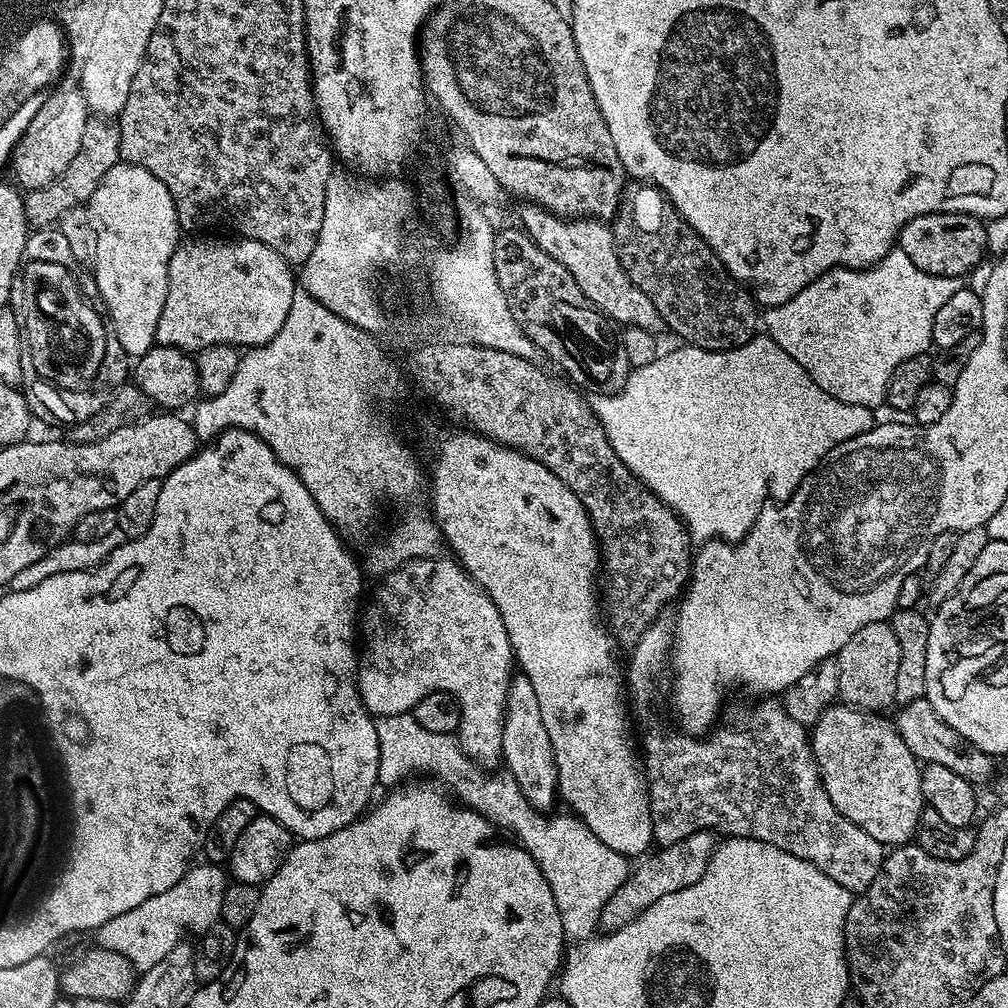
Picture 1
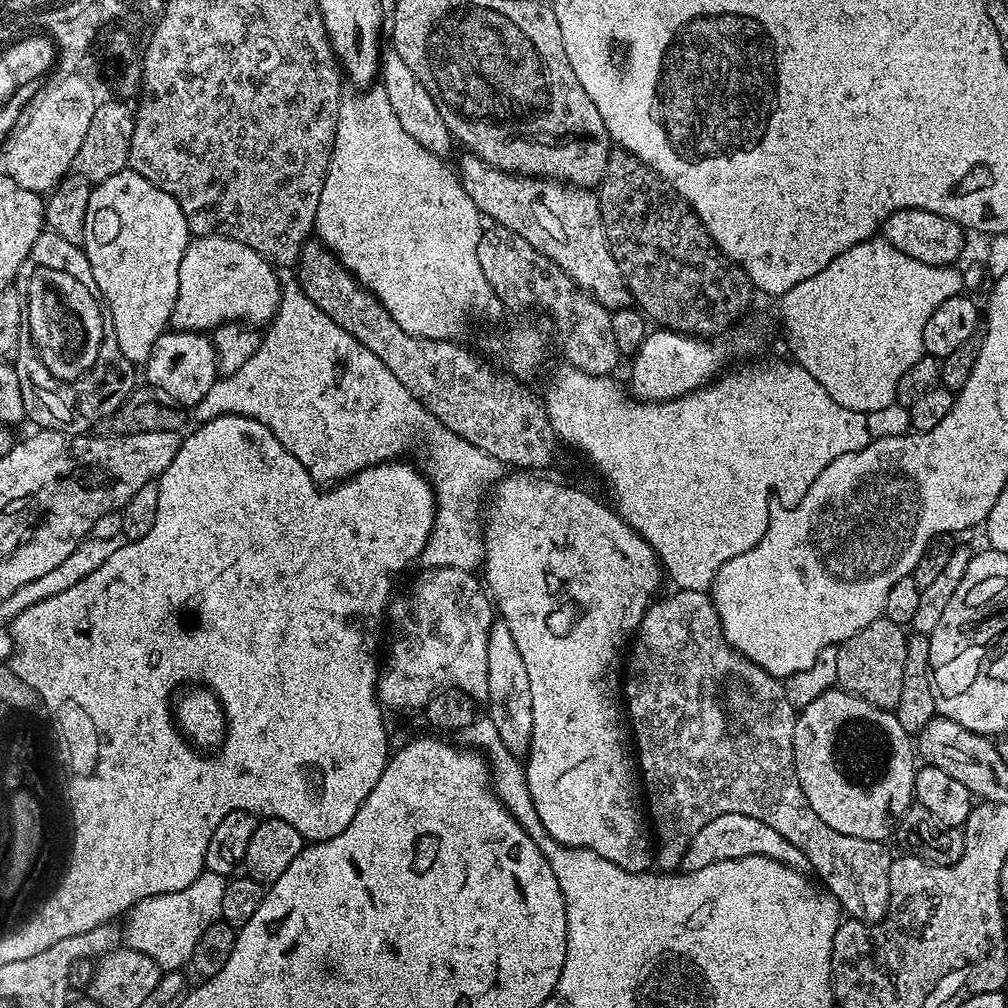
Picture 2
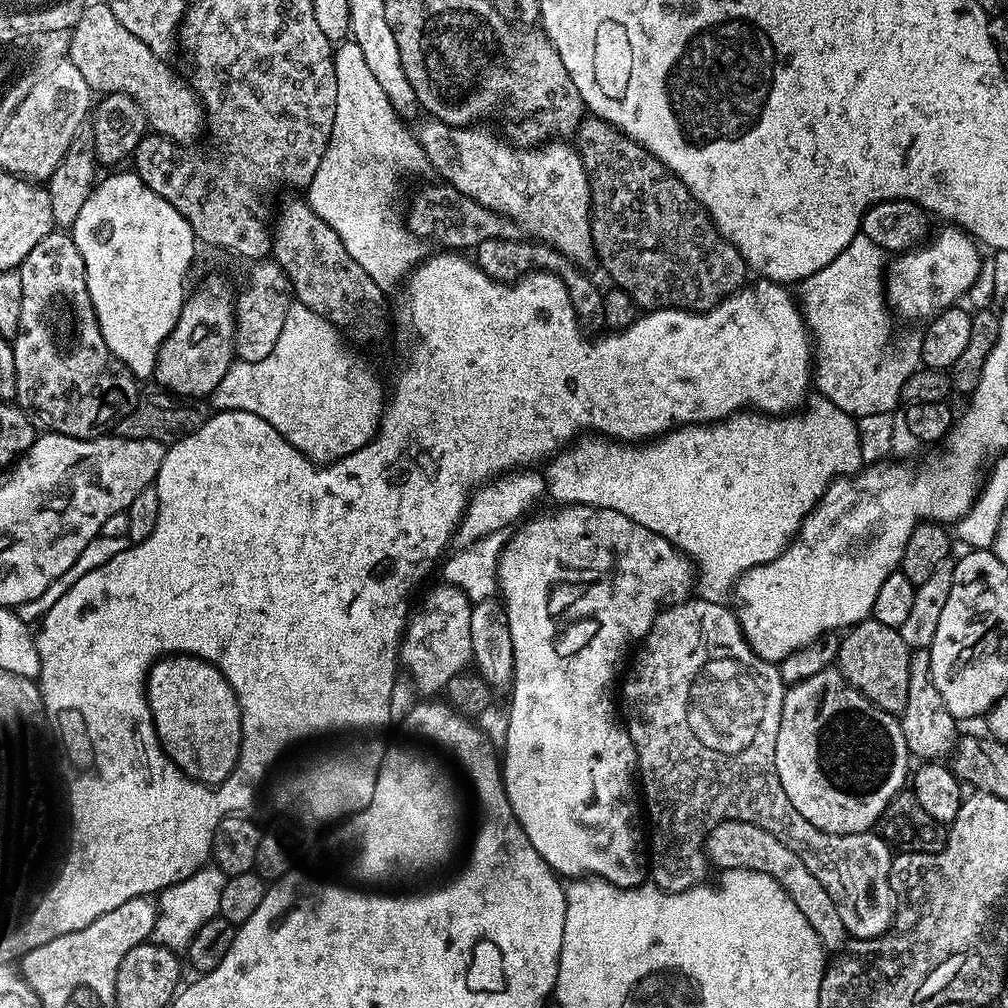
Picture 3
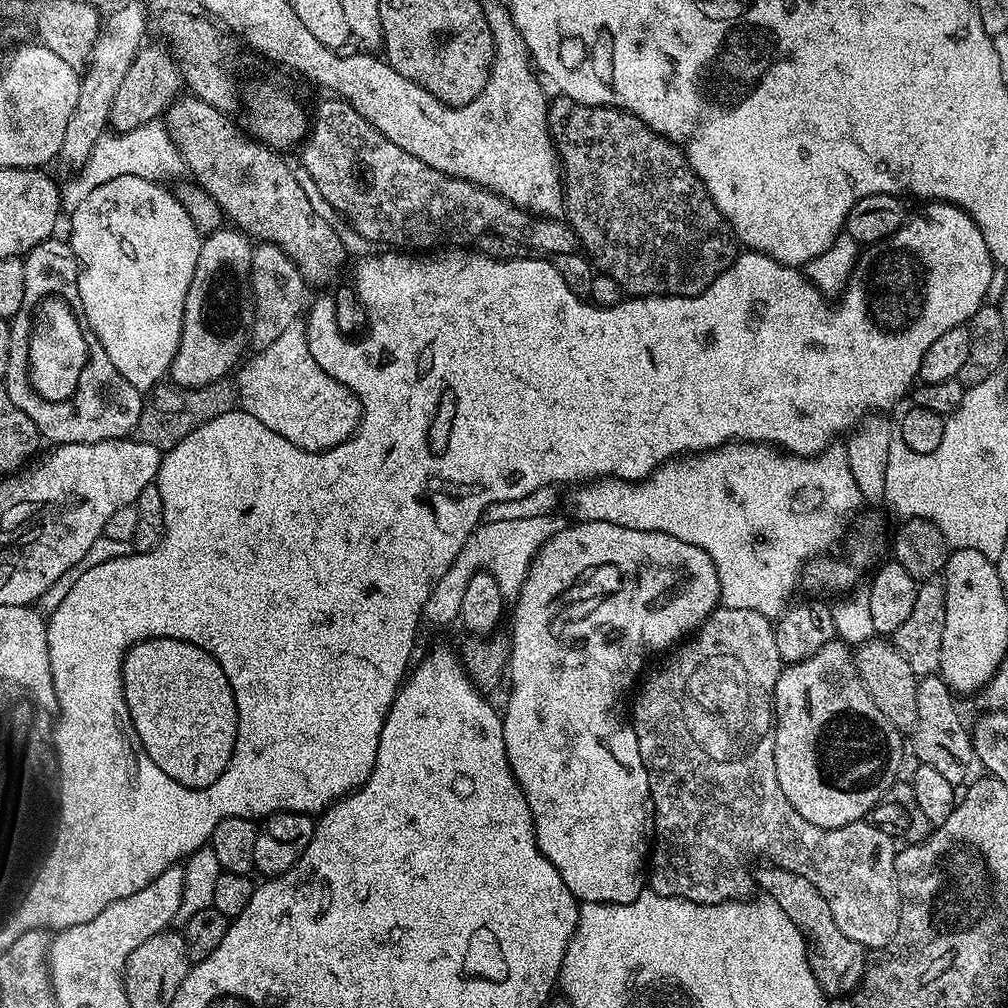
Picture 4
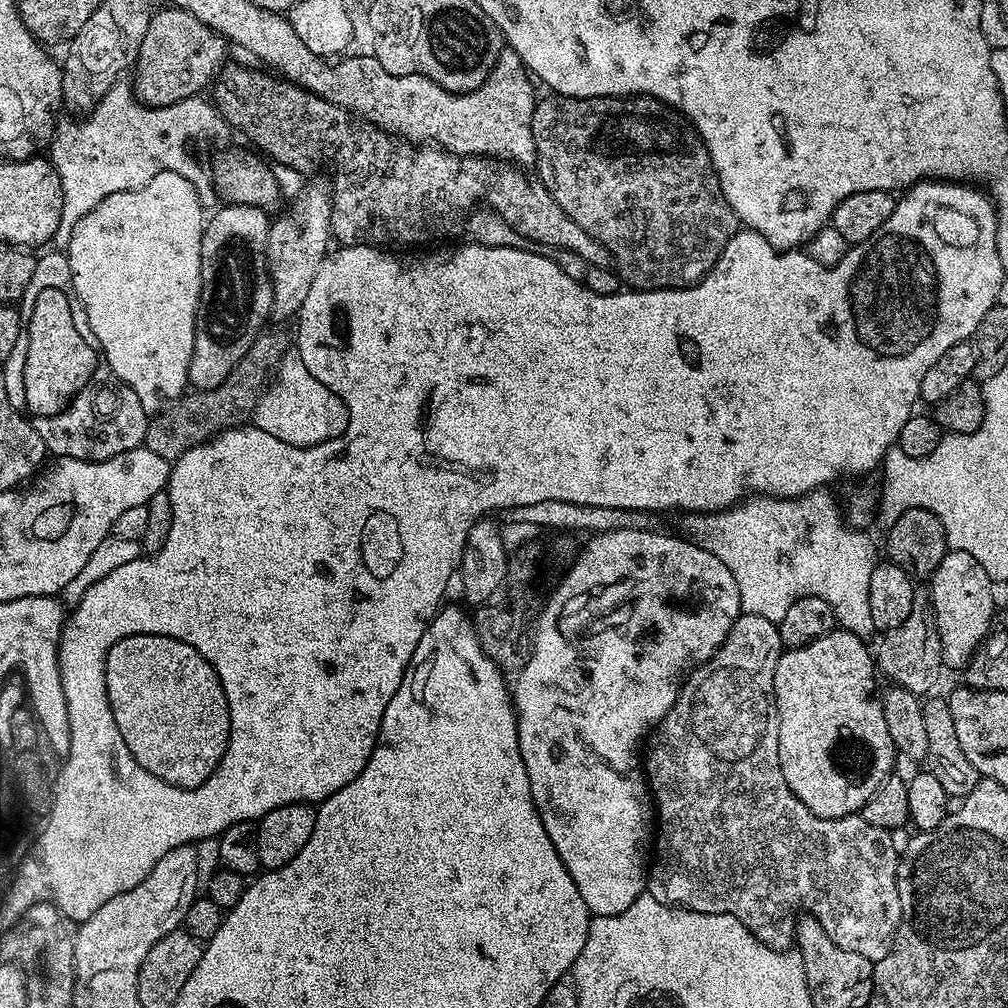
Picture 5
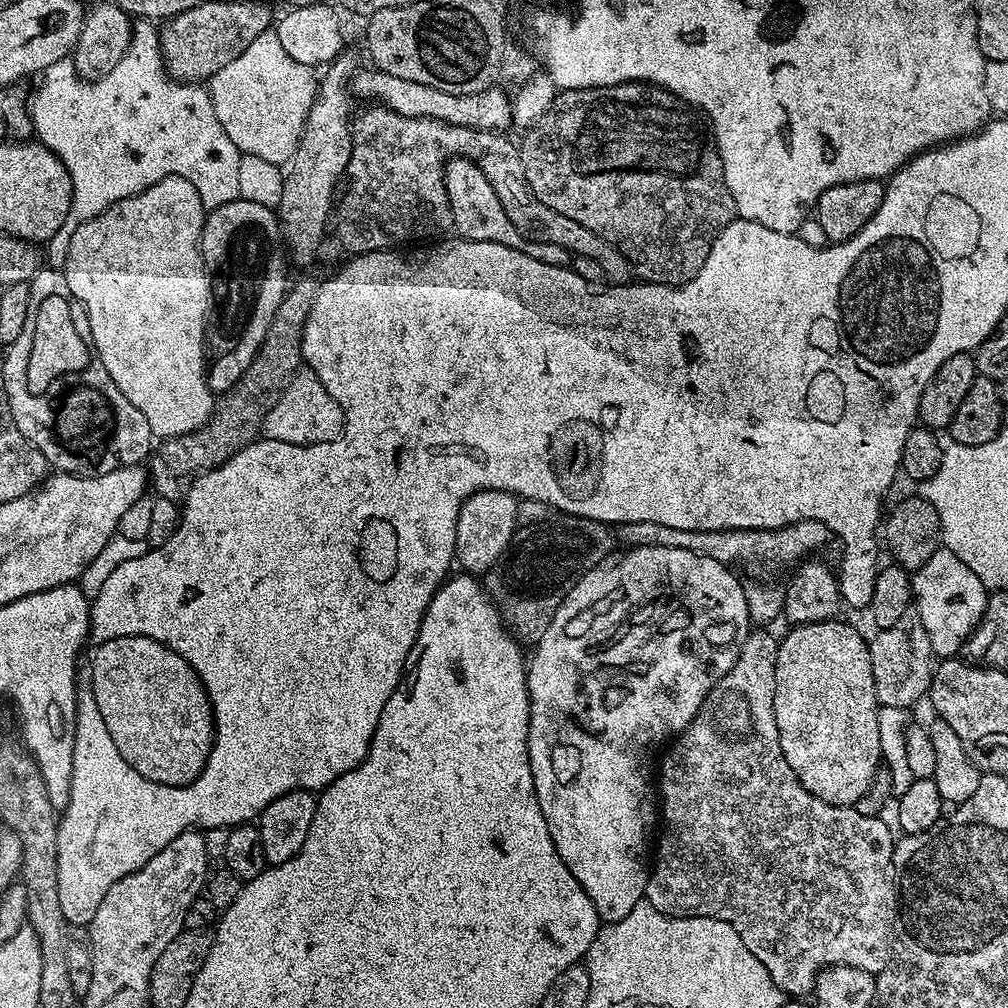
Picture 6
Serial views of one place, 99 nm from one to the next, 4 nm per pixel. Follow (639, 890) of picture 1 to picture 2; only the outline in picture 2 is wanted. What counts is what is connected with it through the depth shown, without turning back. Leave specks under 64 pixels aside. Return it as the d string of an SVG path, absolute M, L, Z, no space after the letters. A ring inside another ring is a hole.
M722 814L714 818L714 822L706 822L698 834L686 846L684 851L684 872L706 870L706 866L714 866L714 862L726 862L730 858L744 858L746 856L765 856L774 858L786 866L797 870L808 868L808 859L798 846L786 842L774 826L766 826L766 822L758 822L758 818L750 818L750 814Z

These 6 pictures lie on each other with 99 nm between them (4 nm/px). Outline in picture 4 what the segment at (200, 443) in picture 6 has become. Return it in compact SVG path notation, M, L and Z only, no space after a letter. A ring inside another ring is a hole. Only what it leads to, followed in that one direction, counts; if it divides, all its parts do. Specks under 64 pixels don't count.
M227 379L214 382L205 388L164 387L157 386L147 393L135 430L138 439L161 450L173 448L198 426L233 411L238 400L237 389Z

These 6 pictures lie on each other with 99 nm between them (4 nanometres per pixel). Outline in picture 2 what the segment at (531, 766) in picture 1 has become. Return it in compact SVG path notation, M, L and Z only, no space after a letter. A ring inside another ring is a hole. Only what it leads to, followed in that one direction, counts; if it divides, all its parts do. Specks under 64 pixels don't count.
M493 619L490 634L486 642L486 678L488 679L488 698L486 715L498 726L498 734L510 754L524 758L528 747L532 745L532 727L534 726L534 706L530 702L530 674L522 662L522 653L510 634L510 626L502 619Z

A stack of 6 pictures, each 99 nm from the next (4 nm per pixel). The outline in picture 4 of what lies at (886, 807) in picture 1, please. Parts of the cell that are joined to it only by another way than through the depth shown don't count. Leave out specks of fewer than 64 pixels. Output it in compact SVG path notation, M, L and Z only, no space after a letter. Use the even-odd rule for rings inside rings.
M839 638L831 640L829 644L822 646L822 650L818 650L818 654L814 654L797 664L789 664L781 671L776 683L776 707L774 711L776 714L774 766L778 774L778 786L782 786L782 794L786 794L790 806L794 806L794 810L798 810L798 814L802 814L802 818L806 818L806 822L823 828L841 828L847 824L863 821L876 807L882 794L886 794L886 790L890 790L890 786L897 783L899 776L896 775L901 775L902 765L906 757L904 744L900 741L903 740L902 733L891 724L886 718L886 714L882 714L882 710L878 710L878 706L874 706L874 698L870 698L866 686L860 681L853 649L843 640Z

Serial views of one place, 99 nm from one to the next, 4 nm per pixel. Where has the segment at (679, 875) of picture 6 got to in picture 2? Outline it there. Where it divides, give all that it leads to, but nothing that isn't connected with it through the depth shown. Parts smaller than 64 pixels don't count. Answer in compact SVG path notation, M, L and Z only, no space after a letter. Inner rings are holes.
M676 590L673 596L665 600L653 599L648 605L646 614L642 618L639 628L634 633L630 644L630 651L626 656L626 667L622 672L622 700L626 705L626 716L630 721L630 732L634 737L634 752L638 757L638 772L642 777L642 792L646 797L646 812L650 817L654 836L660 839L660 845L654 848L654 864L660 870L676 870L684 863L686 846L706 826L706 822L714 822L722 814L750 814L750 818L758 818L758 822L766 822L766 826L774 826L786 842L798 846L802 854L806 854L808 868L820 875L819 883L825 884L827 891L840 903L841 909L851 919L862 920L865 924L874 924L884 919L888 914L890 902L890 866L894 859L893 853L884 849L885 845L878 840L863 840L850 838L846 834L838 834L838 830L830 830L814 810L810 810L810 802L806 802L806 794L802 794L802 786L798 782L798 774L794 770L794 726L796 725L797 709L786 702L786 690L777 677L771 676L762 666L750 662L738 650L734 650L724 637L716 607L712 604L712 597L708 592L695 592L694 590Z

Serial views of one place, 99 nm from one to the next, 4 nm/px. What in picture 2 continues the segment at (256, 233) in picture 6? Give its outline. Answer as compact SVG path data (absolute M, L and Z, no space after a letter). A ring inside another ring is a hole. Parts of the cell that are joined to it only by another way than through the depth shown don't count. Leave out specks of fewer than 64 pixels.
M165 330L158 338L158 342L154 342L154 350L150 350L150 358L147 364L143 365L142 372L148 375L147 383L151 387L170 394L174 402L182 406L194 406L202 402L202 398L218 378L211 335L202 332Z

